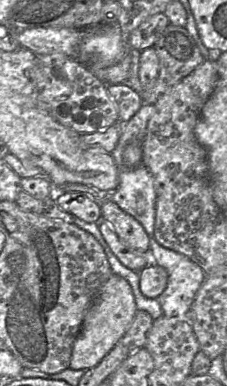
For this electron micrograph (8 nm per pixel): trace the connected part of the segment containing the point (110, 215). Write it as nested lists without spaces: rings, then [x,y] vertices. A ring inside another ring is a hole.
[[[113,200],[101,206],[102,220],[106,220],[118,237],[134,250],[150,253],[149,236],[142,224],[123,211]]]

